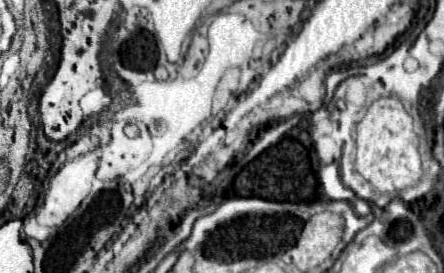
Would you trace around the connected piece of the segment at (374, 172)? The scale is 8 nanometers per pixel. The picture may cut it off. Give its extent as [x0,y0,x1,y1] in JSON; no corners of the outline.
[357,97,421,193]

